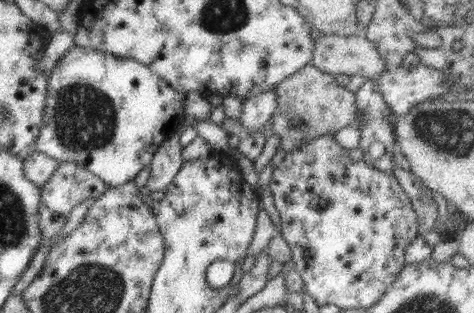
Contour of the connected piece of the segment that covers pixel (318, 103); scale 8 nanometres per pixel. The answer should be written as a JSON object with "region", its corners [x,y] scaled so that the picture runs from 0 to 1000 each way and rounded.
{"region":[[[656,198],[580,275],[586,342],[576,374],[574,422],[591,441],[589,479],[616,486],[633,460],[671,435],[709,431],[732,403],[751,396],[751,319],[741,288],[717,275],[696,233]]]}

